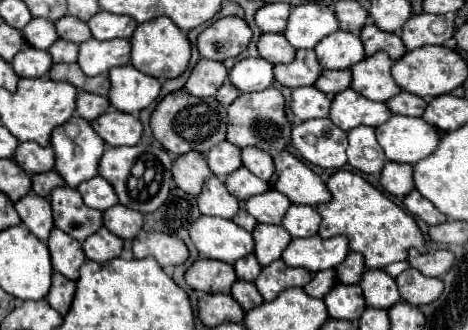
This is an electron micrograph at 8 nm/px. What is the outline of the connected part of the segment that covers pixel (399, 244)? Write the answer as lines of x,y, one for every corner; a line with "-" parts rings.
340,170
328,180
326,186
332,192
332,200
316,206
322,216
318,232
322,238
330,238
336,234
348,236
350,250
360,252
368,268
384,268
392,262
406,260
410,248
426,252
424,236
416,220
406,210
396,206
390,198
386,198
380,190
376,190
372,184
368,184
362,176
348,170

